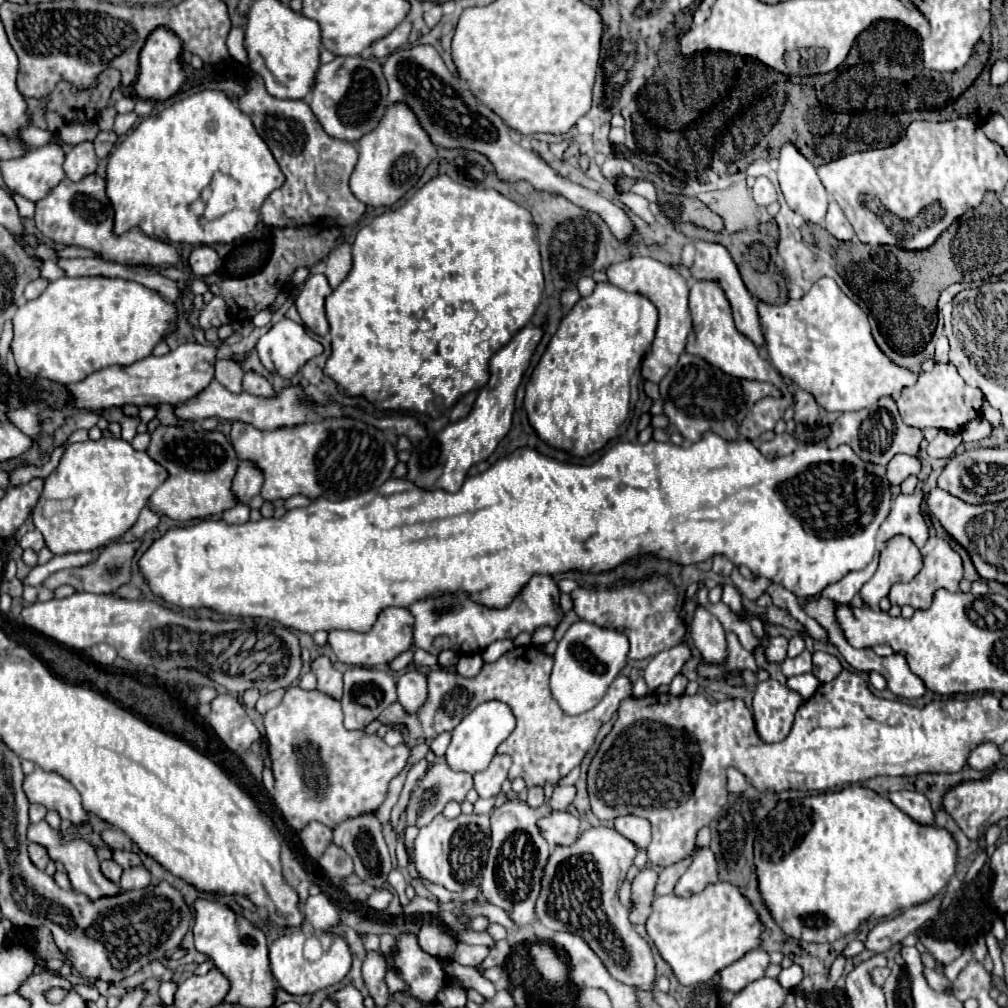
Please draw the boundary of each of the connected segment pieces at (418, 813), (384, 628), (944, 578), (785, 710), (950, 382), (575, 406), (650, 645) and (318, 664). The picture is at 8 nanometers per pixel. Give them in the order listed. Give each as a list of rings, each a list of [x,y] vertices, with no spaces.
[[[436,762],[410,794],[406,806],[406,828],[428,826],[450,800],[464,802],[470,788],[472,776],[468,772],[454,772],[446,762]]]
[[[388,608],[380,612],[380,618],[376,620],[376,624],[368,634],[360,634],[352,630],[348,632],[332,630],[328,636],[328,642],[336,658],[344,664],[366,666],[366,668],[384,666],[384,664],[390,664],[394,658],[398,658],[402,652],[410,650],[410,646],[414,644],[414,618],[406,608]]]
[[[930,536],[928,542],[924,544],[924,548],[920,552],[922,552],[922,558],[924,558],[924,568],[918,572],[918,576],[914,580],[910,580],[906,584],[898,582],[896,586],[892,586],[892,590],[888,594],[888,598],[890,598],[892,604],[898,604],[898,606],[910,604],[916,610],[926,610],[926,608],[930,608],[936,590],[940,590],[940,588],[946,588],[950,592],[958,592],[960,590],[958,584],[964,578],[962,558],[960,558],[960,554],[956,550],[952,550],[952,546],[946,540]]]
[[[768,678],[758,682],[752,712],[756,718],[756,730],[764,742],[780,742],[788,736],[796,710],[804,704],[802,696],[776,680]]]
[[[936,360],[934,370],[920,374],[916,386],[910,386],[908,390],[904,390],[904,394],[900,394],[896,404],[898,404],[902,420],[908,426],[916,426],[916,428],[932,426],[932,428],[942,428],[948,432],[958,432],[968,420],[980,414],[982,392],[976,388],[970,390],[968,384],[962,380],[962,376],[956,372],[954,364]]]
[[[598,282],[590,296],[576,302],[576,306],[562,318],[526,386],[524,408],[528,412],[528,420],[546,444],[576,456],[588,456],[620,434],[620,426],[630,412],[630,378],[640,367],[642,358],[650,352],[656,322],[658,310],[646,296],[628,294],[610,282]]]
[[[666,578],[644,580],[642,584],[636,584],[636,586],[620,586],[620,588],[614,586],[606,590],[580,586],[572,592],[572,598],[574,598],[574,610],[582,620],[592,622],[602,628],[618,630],[628,636],[630,640],[628,658],[630,660],[652,658],[658,652],[680,644],[686,634],[686,628],[674,610],[676,592],[666,582]]]
[[[326,656],[318,658],[312,662],[312,672],[318,678],[318,690],[328,694],[334,700],[342,698],[342,672],[338,672],[336,668],[332,668],[330,660]]]

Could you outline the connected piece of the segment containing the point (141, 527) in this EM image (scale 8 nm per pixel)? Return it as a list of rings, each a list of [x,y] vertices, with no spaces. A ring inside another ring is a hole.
[[[146,506],[146,508],[140,512],[140,518],[138,518],[136,526],[132,526],[132,530],[130,530],[128,534],[124,534],[124,538],[120,538],[120,540],[128,542],[128,540],[134,540],[134,538],[140,538],[140,536],[144,536],[148,530],[152,530],[158,522],[160,522],[160,514]]]

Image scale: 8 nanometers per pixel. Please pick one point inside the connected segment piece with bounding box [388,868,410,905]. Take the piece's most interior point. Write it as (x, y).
(395, 878)

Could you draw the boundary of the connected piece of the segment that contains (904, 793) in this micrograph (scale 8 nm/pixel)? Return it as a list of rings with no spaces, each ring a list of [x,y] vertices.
[[[898,790],[898,792],[890,792],[888,798],[902,812],[906,812],[912,820],[916,820],[920,824],[934,824],[934,814],[932,814],[930,802],[924,798],[924,794],[912,792],[912,790]]]

